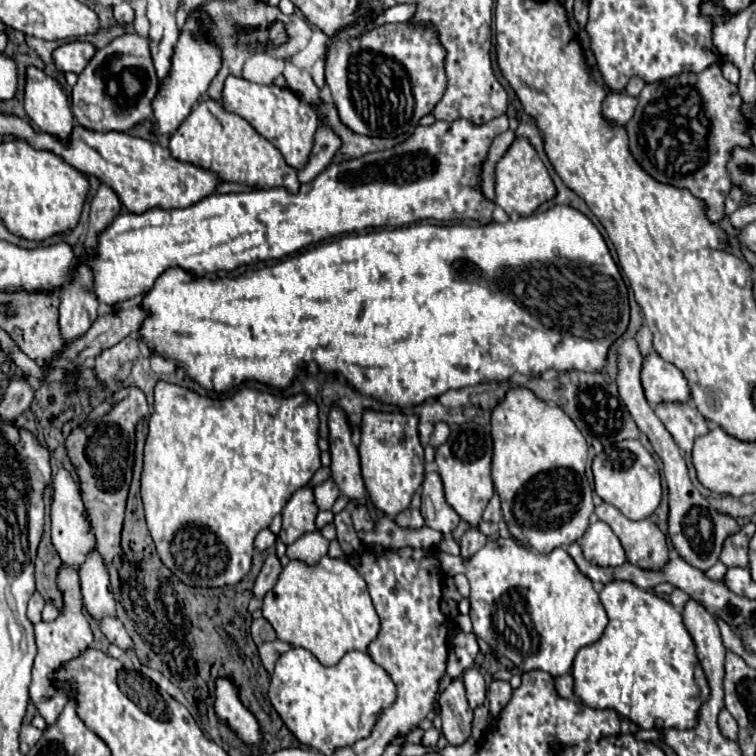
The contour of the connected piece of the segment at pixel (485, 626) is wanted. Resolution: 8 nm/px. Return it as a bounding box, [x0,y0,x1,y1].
[438,537,608,677]

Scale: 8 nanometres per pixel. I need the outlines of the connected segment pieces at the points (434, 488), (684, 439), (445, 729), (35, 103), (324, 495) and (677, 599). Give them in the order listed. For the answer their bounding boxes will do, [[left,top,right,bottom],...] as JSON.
[[420,473,460,535],[654,401,708,453],[440,679,472,747],[24,67,76,141],[314,479,340,510],[670,589,690,613]]

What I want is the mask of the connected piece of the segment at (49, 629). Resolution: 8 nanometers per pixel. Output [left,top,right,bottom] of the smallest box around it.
[30,563,94,725]

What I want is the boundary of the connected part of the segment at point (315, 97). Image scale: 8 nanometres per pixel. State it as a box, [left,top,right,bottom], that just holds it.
[284,63,320,103]

